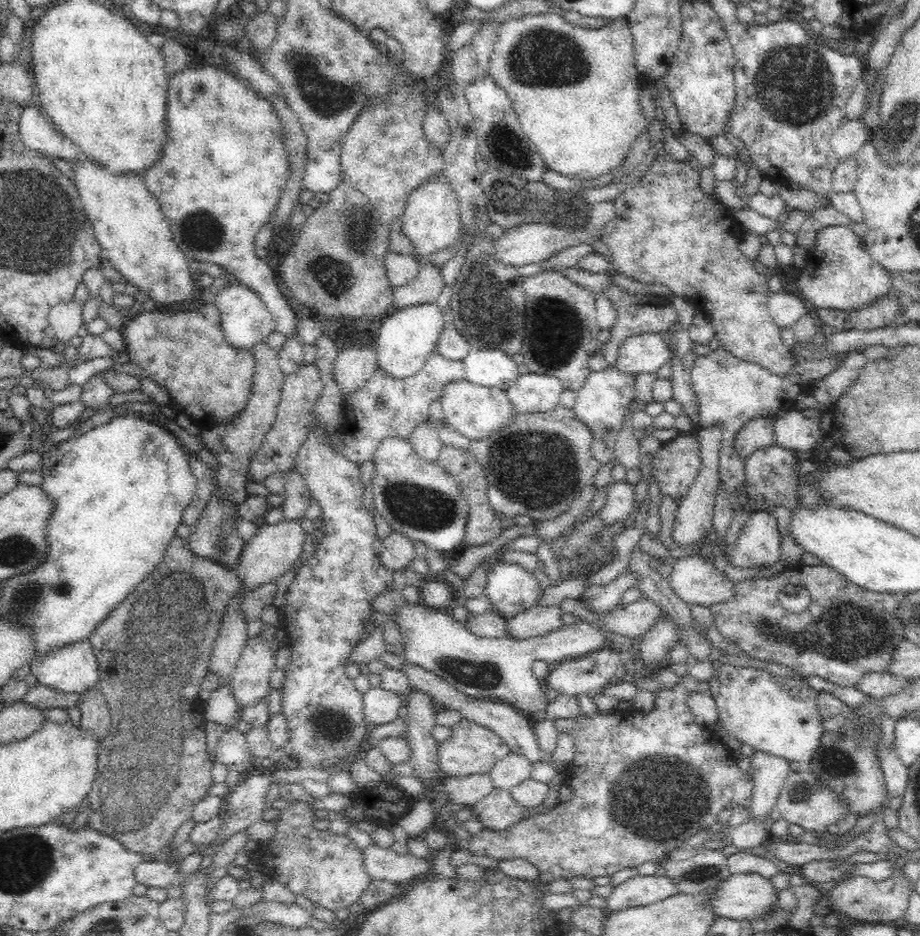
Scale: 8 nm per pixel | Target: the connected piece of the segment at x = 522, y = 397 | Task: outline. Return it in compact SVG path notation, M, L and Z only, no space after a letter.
M521 374L506 390L516 416L550 413L557 408L563 386L554 375Z

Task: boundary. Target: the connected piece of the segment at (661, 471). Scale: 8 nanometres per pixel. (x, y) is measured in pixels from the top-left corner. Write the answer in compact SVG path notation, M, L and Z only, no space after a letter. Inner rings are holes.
M696 431L678 434L663 444L651 462L661 498L670 497L678 507L700 470L699 440L696 435Z

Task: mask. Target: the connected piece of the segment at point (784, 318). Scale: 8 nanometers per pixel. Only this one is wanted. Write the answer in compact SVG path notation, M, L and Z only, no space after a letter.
M786 290L782 293L771 294L767 310L780 331L792 329L803 316L812 313L800 294L790 294Z

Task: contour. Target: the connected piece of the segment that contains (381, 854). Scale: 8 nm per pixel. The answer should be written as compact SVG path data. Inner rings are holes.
M377 844L371 845L363 850L363 861L367 870L367 873L372 878L372 881L386 881L390 884L397 885L399 887L403 882L413 880L421 873L430 873L432 868L431 860L420 859L417 854L400 855L392 851L391 848L384 849Z

